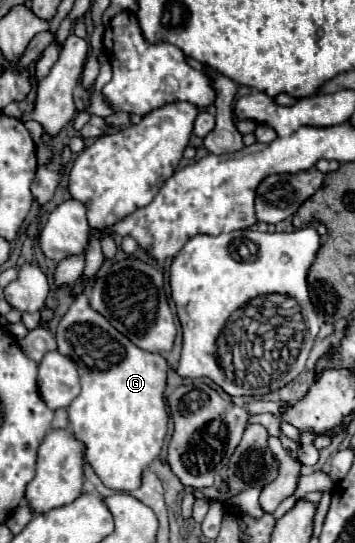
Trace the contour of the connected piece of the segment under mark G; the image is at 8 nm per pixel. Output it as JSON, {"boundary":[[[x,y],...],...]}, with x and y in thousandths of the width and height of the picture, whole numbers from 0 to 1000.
{"boundary":[[[268,425],[256,440],[256,455],[245,466],[245,488],[228,510],[234,536],[217,543],[194,573],[166,591],[155,624],[166,635],[166,650],[194,657],[223,683],[228,694],[228,724],[194,746],[194,790],[217,812],[239,820],[234,842],[279,875],[279,882],[324,904],[375,904],[397,893],[397,871],[420,860],[420,853],[448,838],[459,823],[459,808],[470,797],[470,757],[465,757],[465,702],[470,702],[470,665],[448,650],[420,650],[375,635],[352,617],[341,617],[285,576],[262,573],[245,551],[245,536],[256,517],[245,510],[268,510],[279,492],[290,488],[285,451],[273,444]]]}

